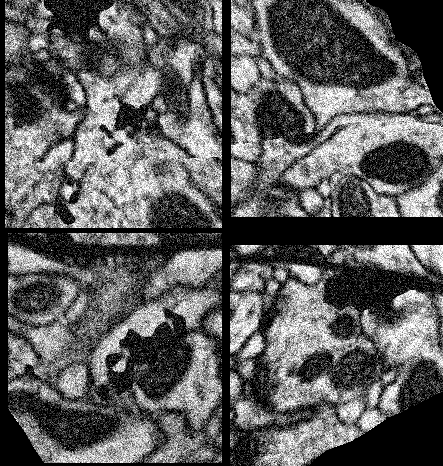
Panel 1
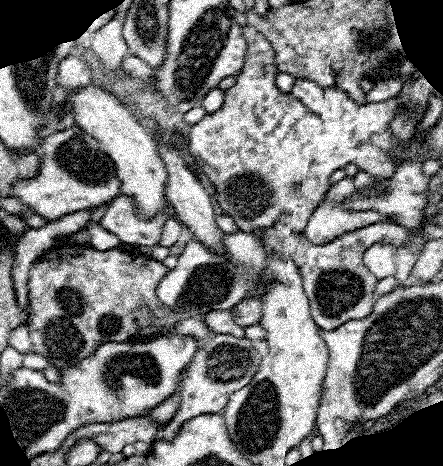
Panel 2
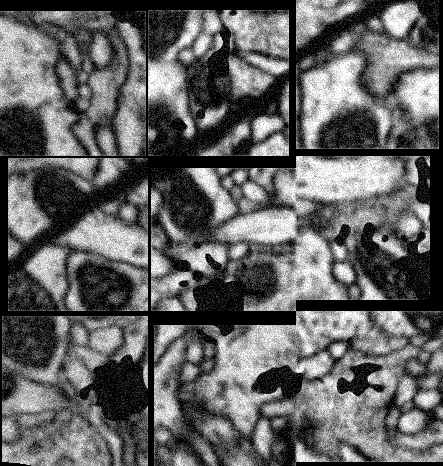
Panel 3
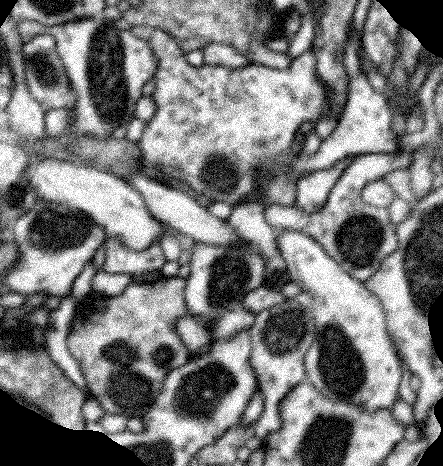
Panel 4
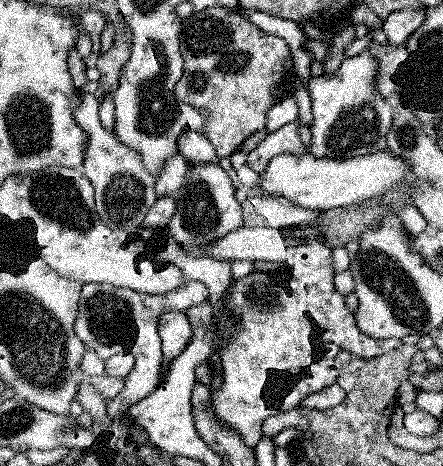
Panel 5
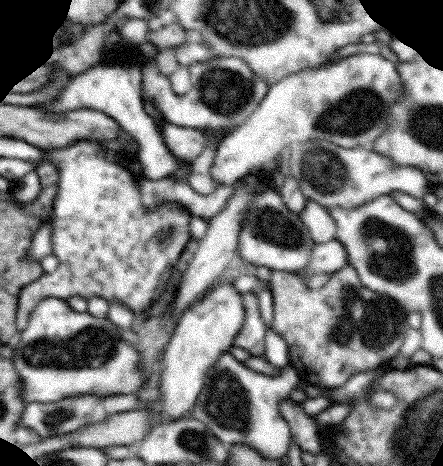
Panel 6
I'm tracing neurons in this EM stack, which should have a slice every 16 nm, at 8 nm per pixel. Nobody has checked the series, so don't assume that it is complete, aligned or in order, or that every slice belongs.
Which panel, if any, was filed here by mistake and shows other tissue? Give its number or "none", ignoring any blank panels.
none

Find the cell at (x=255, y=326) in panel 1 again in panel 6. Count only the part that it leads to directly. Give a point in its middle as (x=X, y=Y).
(x=250, y=336)

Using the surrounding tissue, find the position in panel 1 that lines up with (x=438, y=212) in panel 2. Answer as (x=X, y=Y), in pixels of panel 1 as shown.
(x=190, y=23)

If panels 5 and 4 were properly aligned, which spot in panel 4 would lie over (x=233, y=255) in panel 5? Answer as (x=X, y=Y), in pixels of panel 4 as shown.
(x=222, y=225)

